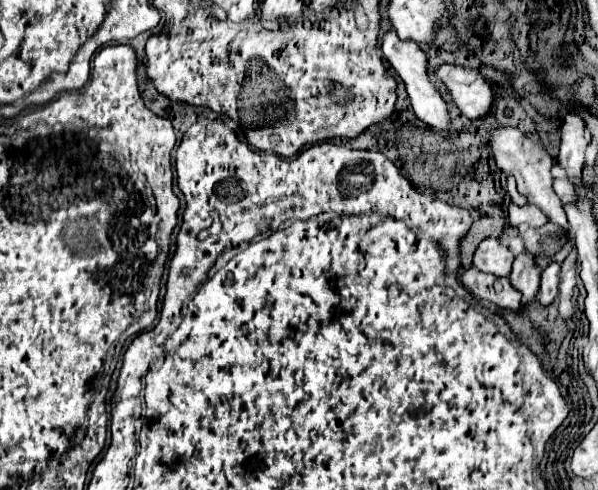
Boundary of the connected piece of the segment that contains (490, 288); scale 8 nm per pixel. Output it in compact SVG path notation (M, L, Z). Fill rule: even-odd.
M471 267L461 275L463 285L479 299L491 301L503 309L521 311L521 293L511 287L509 279L499 279L489 273L481 273L479 269Z

